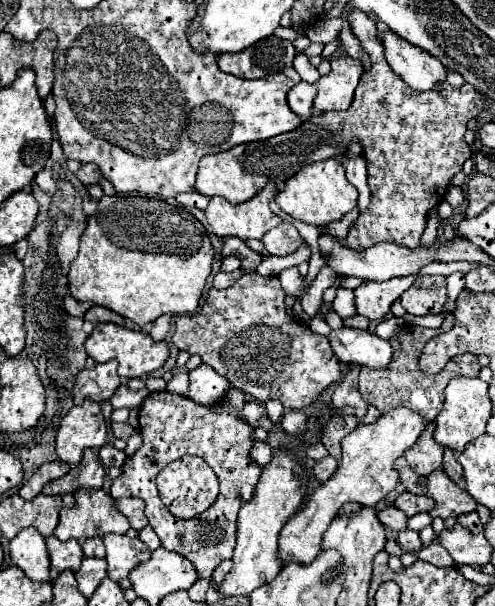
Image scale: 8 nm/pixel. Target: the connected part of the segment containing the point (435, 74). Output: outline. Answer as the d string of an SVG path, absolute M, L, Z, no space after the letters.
M390 30L384 32L382 44L390 68L412 90L428 92L446 80L448 68L440 60L436 60L436 56L420 50L418 46L412 46L410 42L404 42L404 38L400 38L398 34L392 34Z

